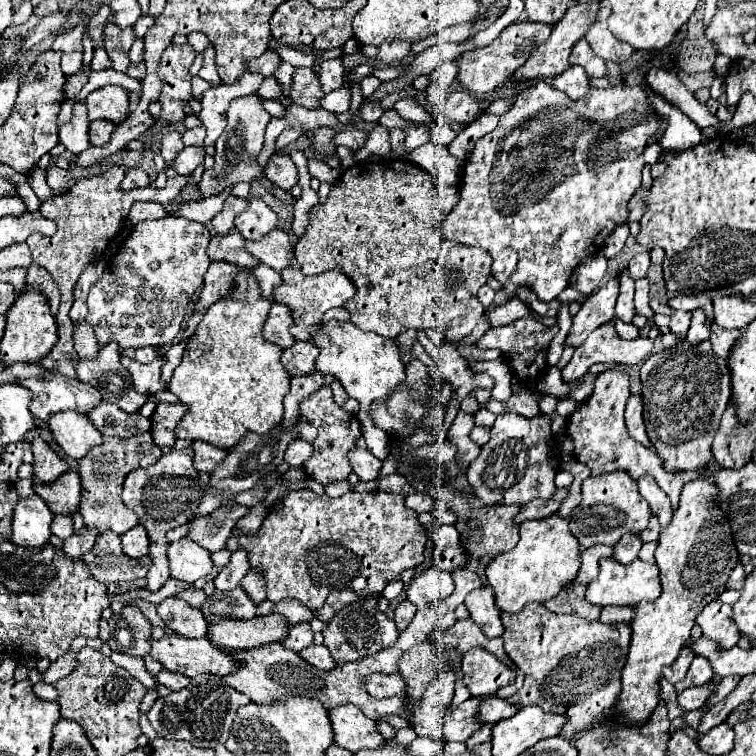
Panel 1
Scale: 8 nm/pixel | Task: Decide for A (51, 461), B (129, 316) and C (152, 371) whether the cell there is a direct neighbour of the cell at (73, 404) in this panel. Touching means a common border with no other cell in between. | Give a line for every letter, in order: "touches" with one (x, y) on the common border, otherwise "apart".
A: apart
B: apart
C: apart

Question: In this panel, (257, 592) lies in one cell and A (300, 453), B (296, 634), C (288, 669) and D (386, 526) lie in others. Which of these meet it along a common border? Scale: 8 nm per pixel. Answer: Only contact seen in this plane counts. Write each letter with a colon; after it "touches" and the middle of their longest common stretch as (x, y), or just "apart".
A: apart
B: apart
C: apart
D: touches (264, 578)

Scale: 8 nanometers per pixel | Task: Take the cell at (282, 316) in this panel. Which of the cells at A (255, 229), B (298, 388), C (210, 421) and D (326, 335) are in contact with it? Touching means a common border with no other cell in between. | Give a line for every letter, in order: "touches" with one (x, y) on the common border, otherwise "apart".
A: apart
B: apart
C: touches (263, 334)
D: apart

